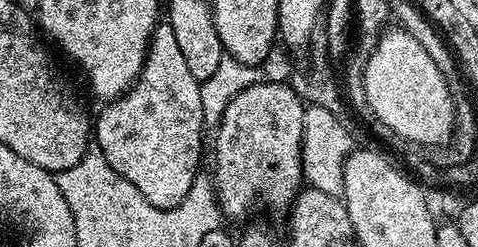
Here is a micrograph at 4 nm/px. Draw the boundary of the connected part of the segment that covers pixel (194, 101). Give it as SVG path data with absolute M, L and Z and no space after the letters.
M168 21L159 22L150 38L150 48L146 51L146 60L142 72L134 86L124 95L107 102L106 107L96 115L96 147L102 156L152 205L167 211L178 207L188 197L194 184L194 176L199 174L198 162L202 159L202 127L206 123L206 114L202 108L202 85L184 61L180 53L180 45L176 45L176 33L172 33L172 25Z

